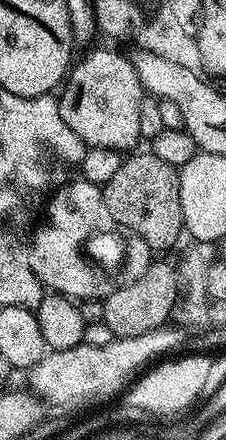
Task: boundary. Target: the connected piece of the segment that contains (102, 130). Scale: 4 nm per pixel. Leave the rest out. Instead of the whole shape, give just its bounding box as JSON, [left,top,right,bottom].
[57,50,144,152]

